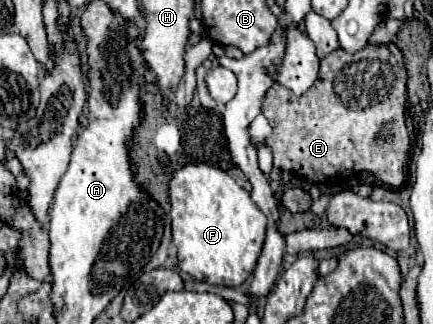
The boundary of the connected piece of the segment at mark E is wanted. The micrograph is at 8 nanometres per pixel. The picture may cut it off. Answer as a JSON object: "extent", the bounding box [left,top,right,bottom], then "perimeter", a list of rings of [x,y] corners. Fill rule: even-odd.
{"extent":[261,44,411,188],"perimeter":[[[371,44],[355,54],[355,60],[339,60],[339,50],[331,52],[321,60],[319,78],[305,96],[295,96],[281,84],[273,84],[263,100],[261,112],[273,126],[273,136],[265,142],[273,148],[273,166],[299,174],[311,182],[327,182],[353,172],[371,172],[389,188],[401,188],[405,183],[407,163],[410,161],[411,141],[405,125],[405,105],[407,102],[407,70],[403,64],[401,50],[389,44]],[[385,120],[393,120],[393,140],[373,142]]]}

